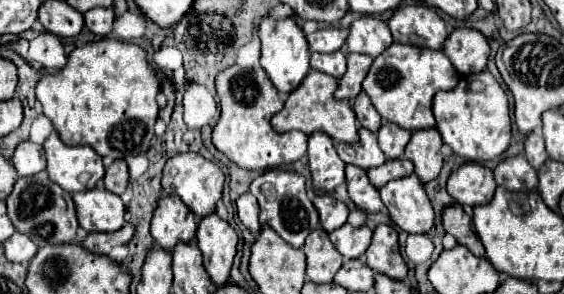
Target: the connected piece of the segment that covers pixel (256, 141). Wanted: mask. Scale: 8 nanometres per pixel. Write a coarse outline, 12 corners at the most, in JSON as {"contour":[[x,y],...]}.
{"contour":[[263,69],[217,75],[213,145],[243,169],[295,163],[305,133],[269,121],[283,95]]}

